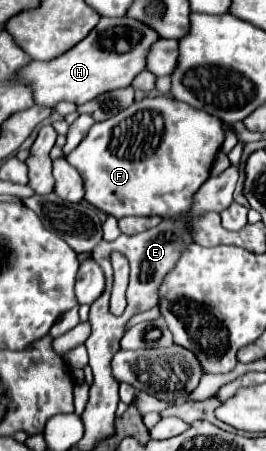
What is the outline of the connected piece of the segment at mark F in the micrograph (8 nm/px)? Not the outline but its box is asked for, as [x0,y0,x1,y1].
[66,95,224,219]

